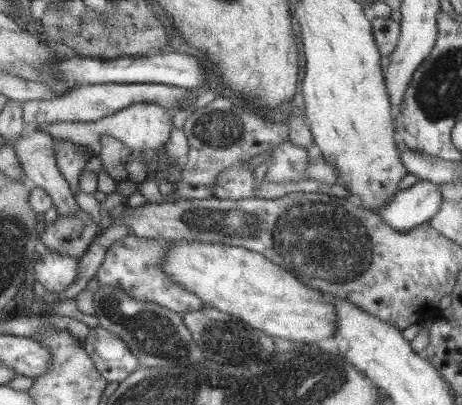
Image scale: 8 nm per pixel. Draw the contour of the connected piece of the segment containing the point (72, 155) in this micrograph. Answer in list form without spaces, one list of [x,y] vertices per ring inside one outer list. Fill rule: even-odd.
[[[60,138],[60,146],[56,152],[56,167],[68,182],[72,196],[75,196],[76,190],[79,188],[79,175],[82,167],[86,165],[86,161],[93,154],[85,150],[82,146],[72,143],[70,140],[62,140]]]

